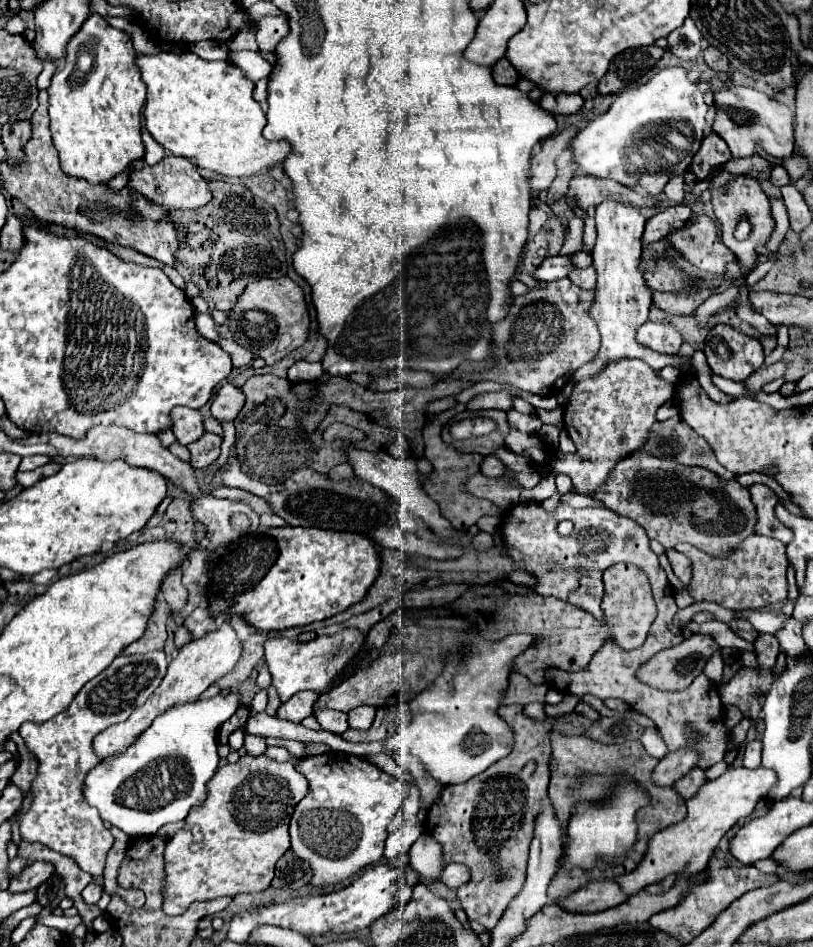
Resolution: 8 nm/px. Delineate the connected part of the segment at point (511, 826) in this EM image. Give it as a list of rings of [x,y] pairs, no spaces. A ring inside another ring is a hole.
[[[503,705],[499,707],[499,715],[507,721],[507,725],[515,733],[513,751],[493,763],[487,771],[473,777],[467,783],[445,787],[441,799],[429,811],[429,831],[441,843],[443,855],[447,863],[465,863],[471,869],[471,881],[457,891],[457,899],[465,909],[467,917],[481,923],[487,931],[491,931],[503,909],[511,903],[511,897],[523,889],[523,877],[527,875],[527,849],[531,845],[531,829],[535,827],[535,813],[539,813],[539,805],[543,797],[547,797],[549,785],[549,761],[551,761],[551,739],[549,733],[553,729],[555,719],[547,717],[545,721],[535,721],[523,713],[523,705]]]

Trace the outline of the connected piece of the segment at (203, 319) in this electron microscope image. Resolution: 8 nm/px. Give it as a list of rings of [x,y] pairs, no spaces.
[[[208,312],[199,313],[195,316],[196,329],[200,335],[207,337],[209,341],[217,341],[221,335],[215,331],[215,323]]]

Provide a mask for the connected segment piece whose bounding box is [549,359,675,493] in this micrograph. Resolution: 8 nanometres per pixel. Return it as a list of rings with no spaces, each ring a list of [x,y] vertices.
[[[623,359],[619,363],[609,363],[599,373],[599,377],[595,375],[591,379],[577,383],[573,387],[573,393],[571,393],[567,405],[565,405],[563,421],[565,421],[565,429],[567,429],[569,437],[577,445],[577,455],[583,457],[583,459],[589,459],[589,461],[581,461],[581,459],[577,459],[577,455],[561,457],[561,453],[555,453],[555,457],[551,457],[551,465],[549,465],[551,473],[555,473],[555,475],[565,473],[565,475],[571,477],[575,489],[579,489],[581,493],[593,493],[601,483],[605,483],[609,471],[615,467],[617,461],[623,459],[625,453],[631,453],[645,443],[649,427],[657,421],[655,411],[667,399],[673,399],[673,395],[675,395],[675,383],[661,379],[659,371],[651,369],[647,363],[643,363],[639,359]]]

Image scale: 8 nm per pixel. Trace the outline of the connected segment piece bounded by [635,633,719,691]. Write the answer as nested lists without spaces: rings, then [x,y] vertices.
[[[693,633],[691,637],[687,637],[683,643],[663,649],[661,653],[657,653],[655,657],[651,657],[651,661],[647,661],[647,665],[639,667],[639,673],[635,677],[639,677],[639,681],[643,681],[645,685],[651,685],[655,689],[663,689],[663,691],[681,691],[685,687],[691,685],[691,681],[695,679],[695,675],[699,675],[703,671],[703,663],[719,649],[719,645],[701,633]]]

